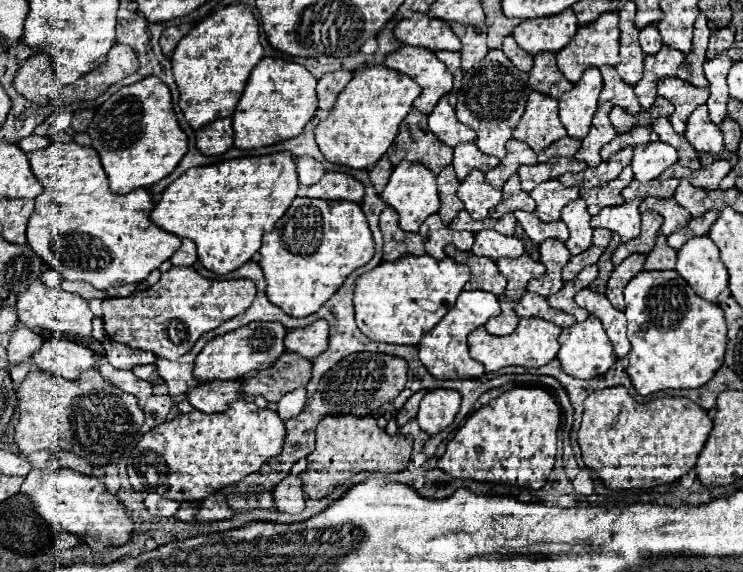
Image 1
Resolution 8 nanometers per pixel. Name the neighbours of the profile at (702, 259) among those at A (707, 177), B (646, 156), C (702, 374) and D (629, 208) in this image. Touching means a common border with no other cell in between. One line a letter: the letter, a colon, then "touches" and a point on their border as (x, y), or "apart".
A: apart
B: apart
C: touches (692, 288)
D: apart

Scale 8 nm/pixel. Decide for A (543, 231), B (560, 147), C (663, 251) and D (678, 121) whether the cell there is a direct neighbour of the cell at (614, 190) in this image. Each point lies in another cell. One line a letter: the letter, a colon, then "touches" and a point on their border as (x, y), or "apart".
A: apart
B: apart
C: apart
D: apart

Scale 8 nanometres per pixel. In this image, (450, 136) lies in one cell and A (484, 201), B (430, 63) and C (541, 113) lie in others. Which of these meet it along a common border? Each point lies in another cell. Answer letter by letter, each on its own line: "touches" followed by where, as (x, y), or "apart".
A: apart
B: touches (437, 103)
C: apart

